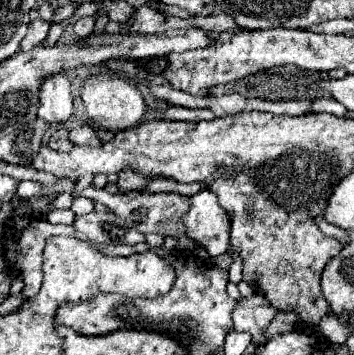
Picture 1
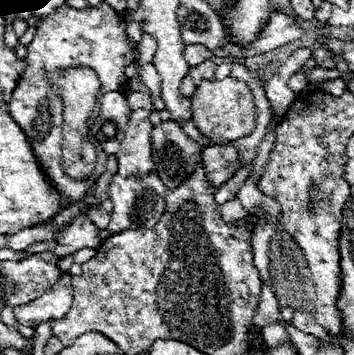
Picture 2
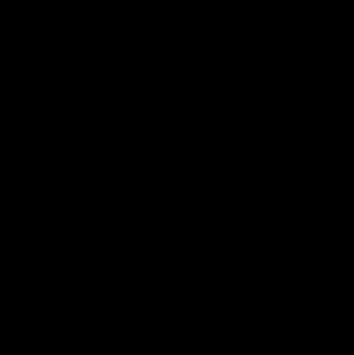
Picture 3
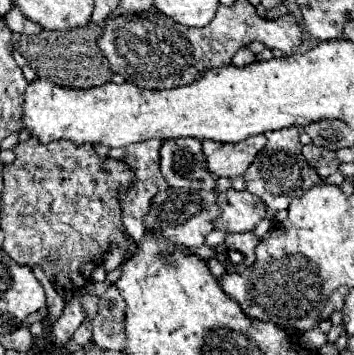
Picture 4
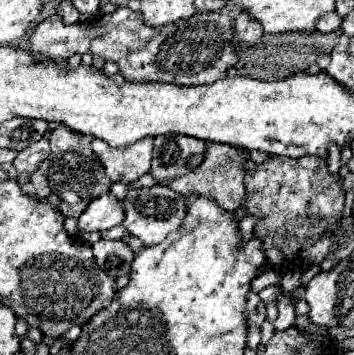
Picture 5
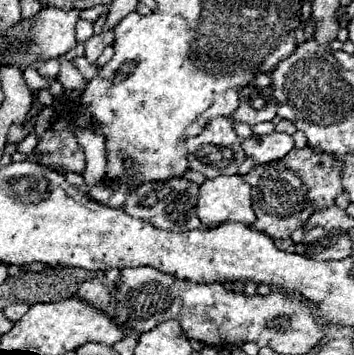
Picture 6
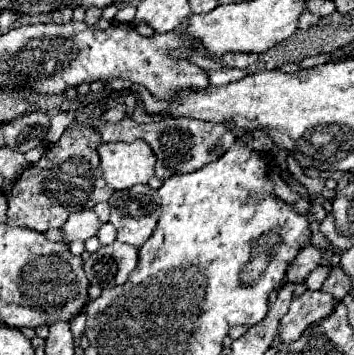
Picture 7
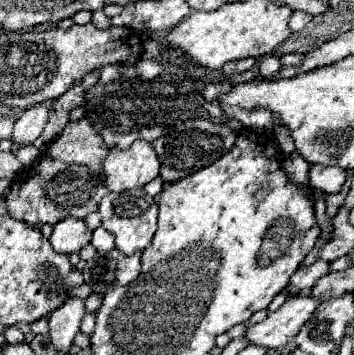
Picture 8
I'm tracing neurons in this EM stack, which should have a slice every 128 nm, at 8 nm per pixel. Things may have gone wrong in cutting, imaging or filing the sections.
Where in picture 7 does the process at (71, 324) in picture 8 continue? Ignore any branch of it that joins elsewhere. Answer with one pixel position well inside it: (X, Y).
(59, 349)

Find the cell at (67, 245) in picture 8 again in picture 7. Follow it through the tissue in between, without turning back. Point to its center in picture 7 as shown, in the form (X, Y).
(80, 228)

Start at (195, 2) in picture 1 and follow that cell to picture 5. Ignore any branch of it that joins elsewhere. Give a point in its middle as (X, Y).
(169, 1)

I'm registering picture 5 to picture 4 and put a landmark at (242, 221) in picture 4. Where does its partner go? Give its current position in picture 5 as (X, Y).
(111, 221)

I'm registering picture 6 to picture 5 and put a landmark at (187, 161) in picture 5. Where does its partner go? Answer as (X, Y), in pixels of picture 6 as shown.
(165, 192)

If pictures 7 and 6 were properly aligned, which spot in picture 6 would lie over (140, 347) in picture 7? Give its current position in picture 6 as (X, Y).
(239, 16)

